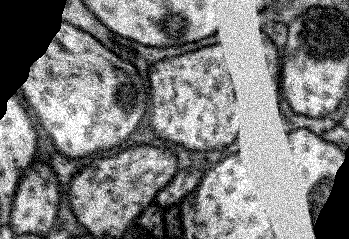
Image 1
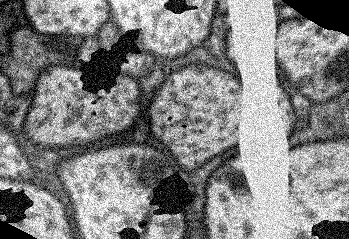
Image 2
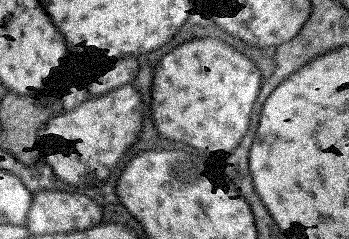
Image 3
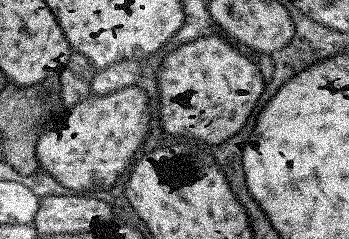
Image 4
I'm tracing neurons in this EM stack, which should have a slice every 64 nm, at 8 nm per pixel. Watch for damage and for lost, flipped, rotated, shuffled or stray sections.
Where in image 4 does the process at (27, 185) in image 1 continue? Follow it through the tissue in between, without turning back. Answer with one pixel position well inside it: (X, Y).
(66, 214)

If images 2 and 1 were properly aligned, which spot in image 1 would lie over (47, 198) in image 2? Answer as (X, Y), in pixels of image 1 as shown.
(29, 139)

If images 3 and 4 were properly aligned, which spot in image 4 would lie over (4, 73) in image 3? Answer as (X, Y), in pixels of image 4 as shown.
(8, 65)

